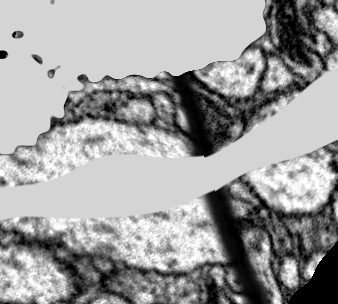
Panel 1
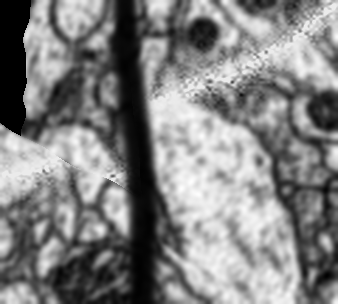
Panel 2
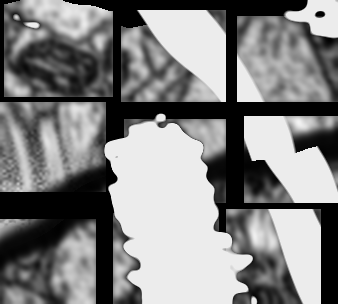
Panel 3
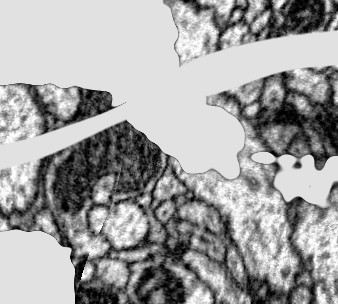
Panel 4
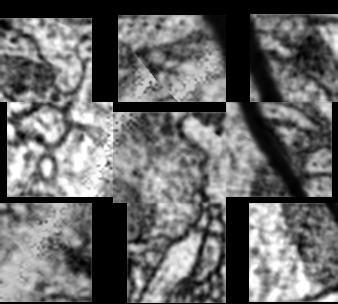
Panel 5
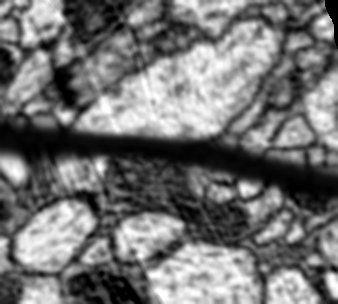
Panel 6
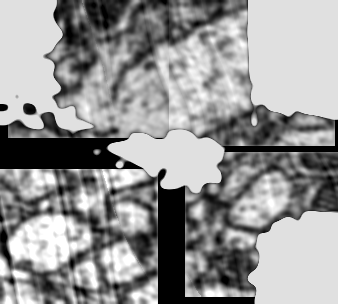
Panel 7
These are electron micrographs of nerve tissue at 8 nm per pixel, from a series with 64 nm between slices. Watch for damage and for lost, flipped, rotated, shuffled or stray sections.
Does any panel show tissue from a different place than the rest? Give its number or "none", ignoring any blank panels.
5

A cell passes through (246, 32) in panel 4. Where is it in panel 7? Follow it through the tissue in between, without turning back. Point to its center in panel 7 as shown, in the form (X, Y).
(69, 71)

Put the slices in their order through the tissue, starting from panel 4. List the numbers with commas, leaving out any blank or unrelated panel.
4, 6, 1, 7, 2, 3

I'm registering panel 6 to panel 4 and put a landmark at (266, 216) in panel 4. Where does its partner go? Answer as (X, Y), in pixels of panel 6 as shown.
(191, 81)

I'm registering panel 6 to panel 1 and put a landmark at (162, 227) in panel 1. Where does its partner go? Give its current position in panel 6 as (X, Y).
(154, 112)

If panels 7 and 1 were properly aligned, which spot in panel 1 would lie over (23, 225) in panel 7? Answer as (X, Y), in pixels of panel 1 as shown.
(286, 207)

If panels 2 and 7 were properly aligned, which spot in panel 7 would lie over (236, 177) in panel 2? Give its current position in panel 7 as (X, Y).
(169, 84)

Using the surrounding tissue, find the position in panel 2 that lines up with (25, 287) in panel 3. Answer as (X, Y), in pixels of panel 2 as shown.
(99, 59)

